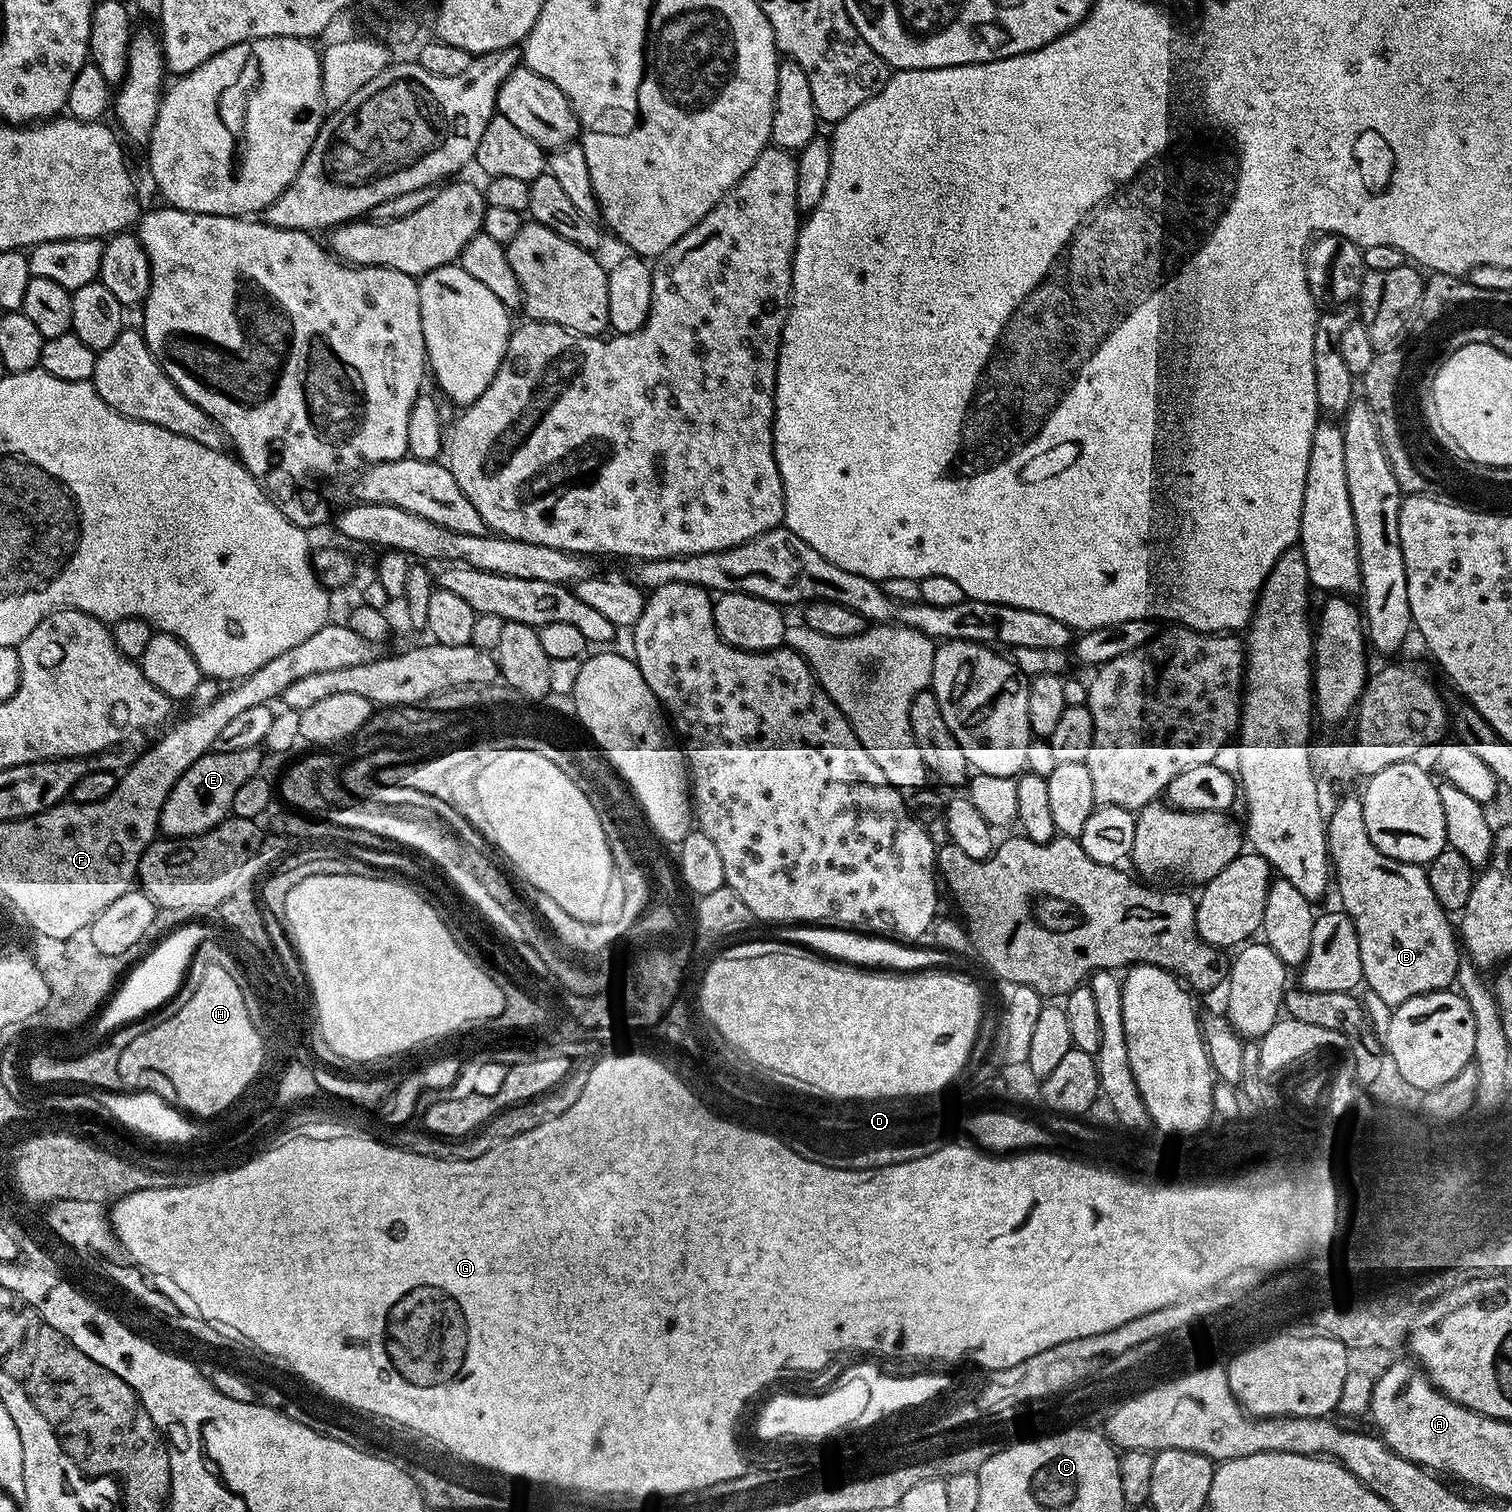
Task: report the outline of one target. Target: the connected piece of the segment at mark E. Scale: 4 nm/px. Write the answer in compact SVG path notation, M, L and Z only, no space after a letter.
M247 748L233 752L211 751L207 756L198 758L182 778L170 790L166 802L160 811L159 831L168 838L187 838L200 836L216 824L229 819L234 794L251 776L257 775L260 769L260 748Z

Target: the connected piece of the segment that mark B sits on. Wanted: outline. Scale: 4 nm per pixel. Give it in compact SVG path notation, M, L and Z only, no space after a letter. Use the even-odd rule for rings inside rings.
M1359 795L1348 796L1333 812L1331 809L1326 827L1328 855L1334 861L1334 892L1340 895L1339 907L1356 924L1363 983L1391 1006L1418 994L1447 989L1455 981L1462 952L1453 921L1452 924L1448 921L1451 920L1449 913L1438 906L1438 898L1434 898L1434 890L1430 890L1427 871L1421 865L1407 864L1382 854L1382 850L1370 842Z

